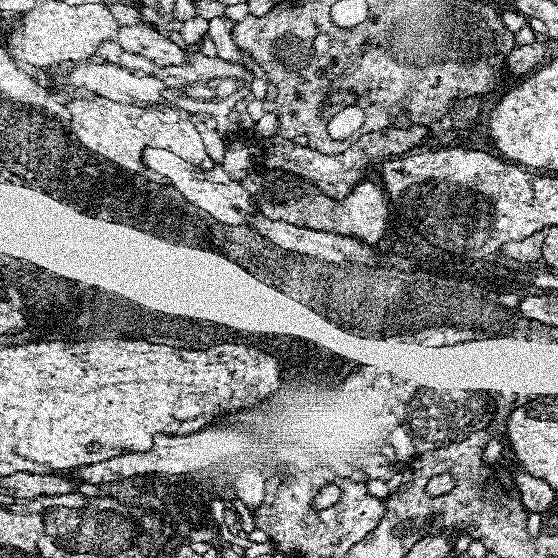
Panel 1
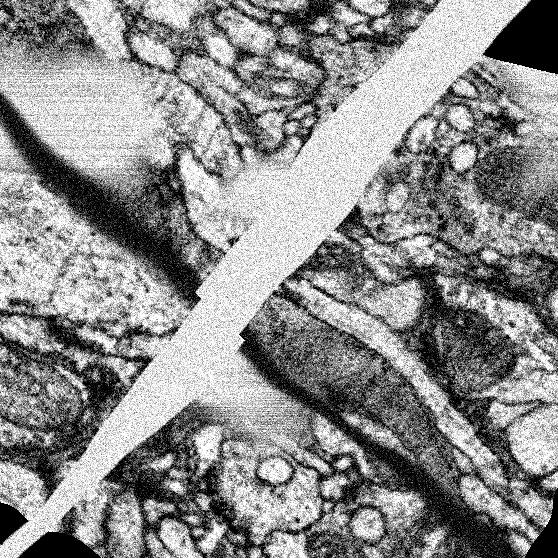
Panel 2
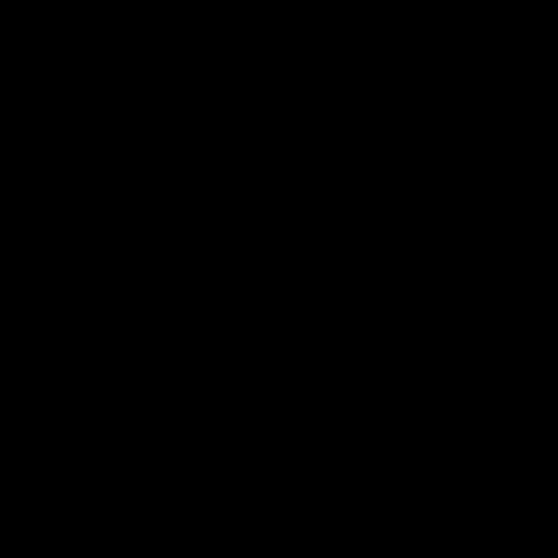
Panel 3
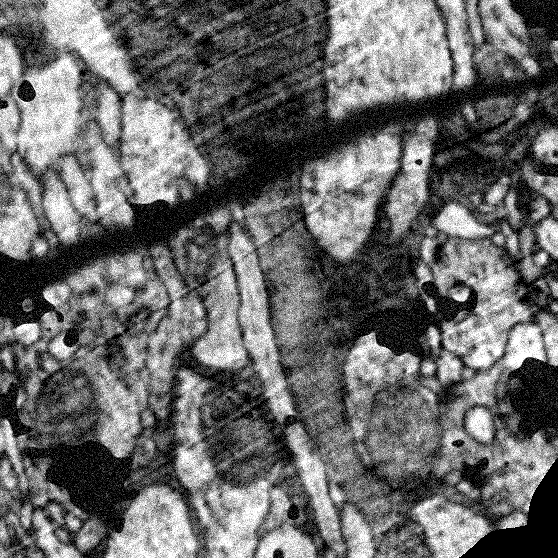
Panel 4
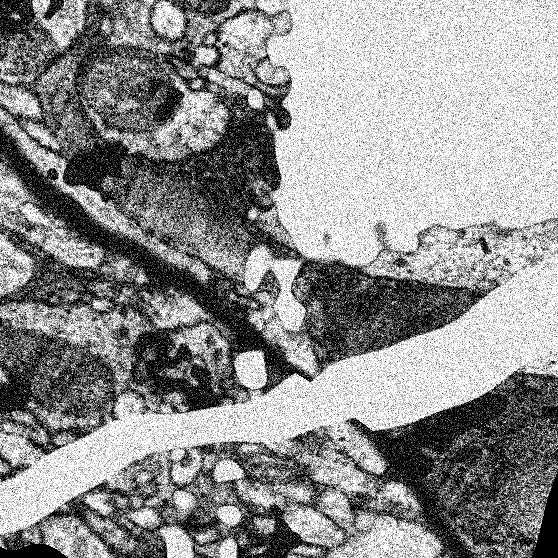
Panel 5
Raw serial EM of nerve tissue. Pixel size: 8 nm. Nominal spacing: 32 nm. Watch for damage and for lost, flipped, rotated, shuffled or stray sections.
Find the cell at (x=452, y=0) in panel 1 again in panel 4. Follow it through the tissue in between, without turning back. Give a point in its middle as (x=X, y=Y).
(x=80, y=420)

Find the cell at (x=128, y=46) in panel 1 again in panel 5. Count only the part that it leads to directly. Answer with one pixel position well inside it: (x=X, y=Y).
(x=302, y=523)

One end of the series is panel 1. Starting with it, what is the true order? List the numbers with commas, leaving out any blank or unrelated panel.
1, 4, 2, 5

